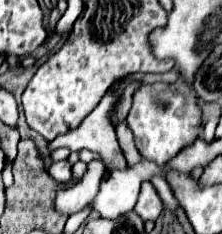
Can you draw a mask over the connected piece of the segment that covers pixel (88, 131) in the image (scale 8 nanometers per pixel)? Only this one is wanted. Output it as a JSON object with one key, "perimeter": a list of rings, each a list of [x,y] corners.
{"perimeter":[[[171,69],[170,71],[163,74],[154,74],[154,73],[132,73],[132,75],[126,75],[126,77],[122,77],[122,79],[118,79],[118,81],[114,81],[114,85],[106,91],[106,95],[102,97],[102,101],[98,103],[98,107],[82,121],[82,125],[76,129],[76,131],[70,131],[70,133],[66,133],[66,135],[62,135],[62,137],[58,137],[58,139],[54,139],[54,141],[50,141],[48,143],[48,147],[50,149],[58,149],[58,147],[68,147],[70,151],[80,151],[80,149],[90,149],[90,151],[94,151],[94,153],[98,153],[104,161],[106,161],[106,167],[108,169],[128,169],[128,165],[126,165],[126,159],[124,159],[124,155],[122,155],[122,149],[120,149],[120,145],[118,145],[118,139],[116,139],[116,129],[110,125],[110,109],[114,107],[114,101],[122,95],[122,91],[124,91],[124,87],[126,85],[130,85],[130,83],[154,83],[157,81],[165,82],[165,83],[174,83],[180,77],[178,71],[176,69]]]}

